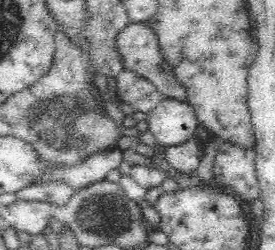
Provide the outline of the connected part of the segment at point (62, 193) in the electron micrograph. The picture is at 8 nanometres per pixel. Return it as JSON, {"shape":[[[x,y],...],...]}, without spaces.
{"shape":[[[53,181],[53,183],[29,183],[27,187],[16,191],[16,196],[23,201],[45,201],[56,206],[64,206],[74,192],[69,184]]]}

